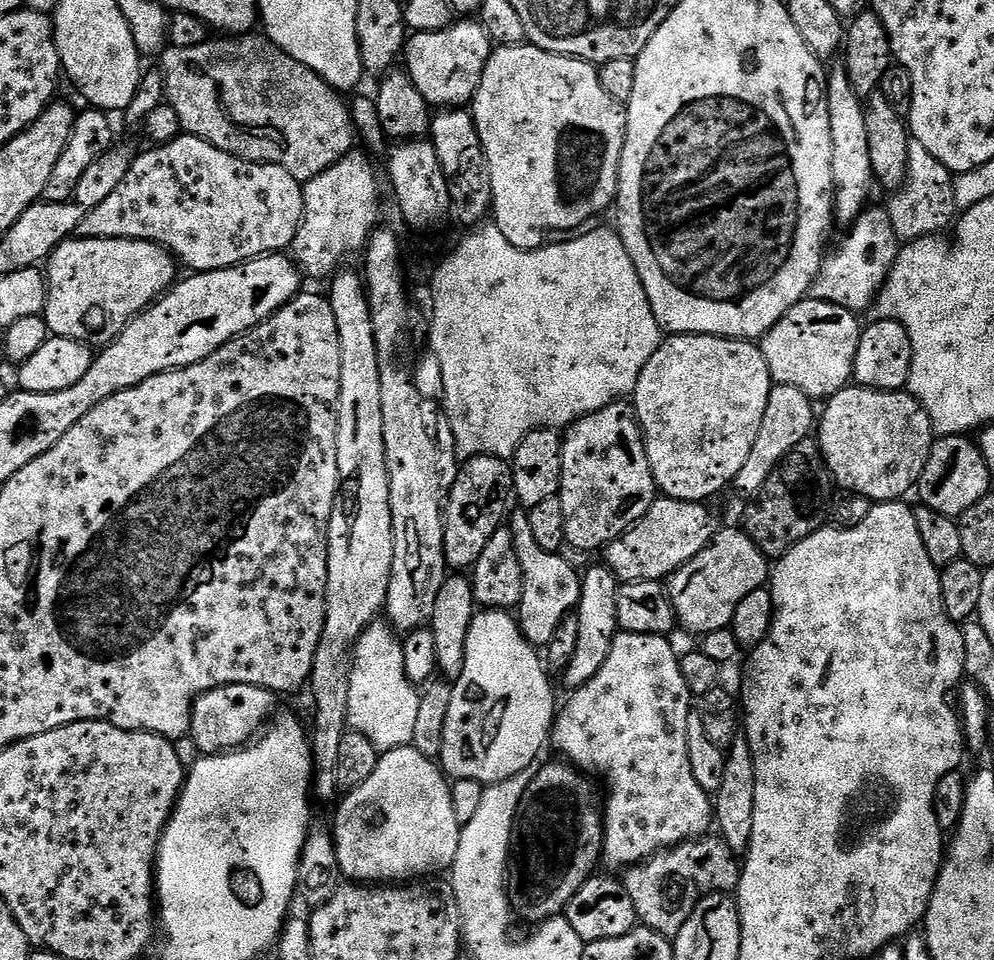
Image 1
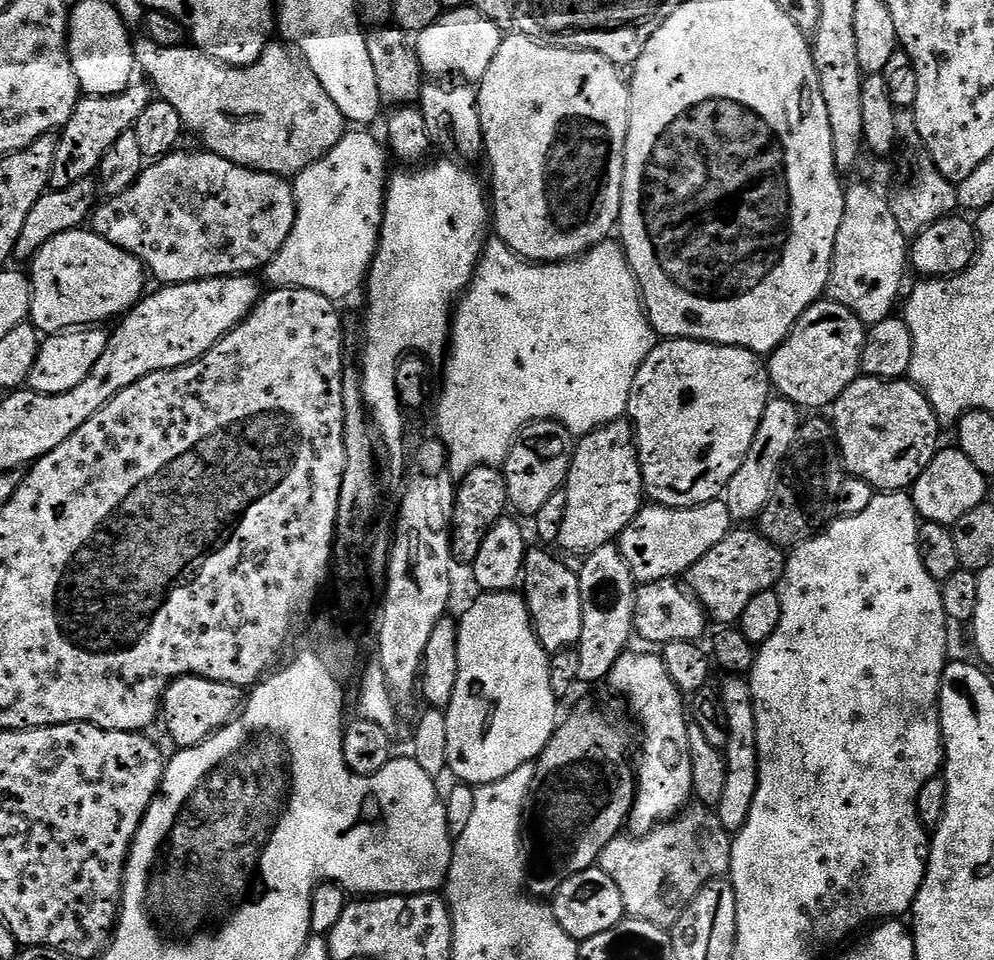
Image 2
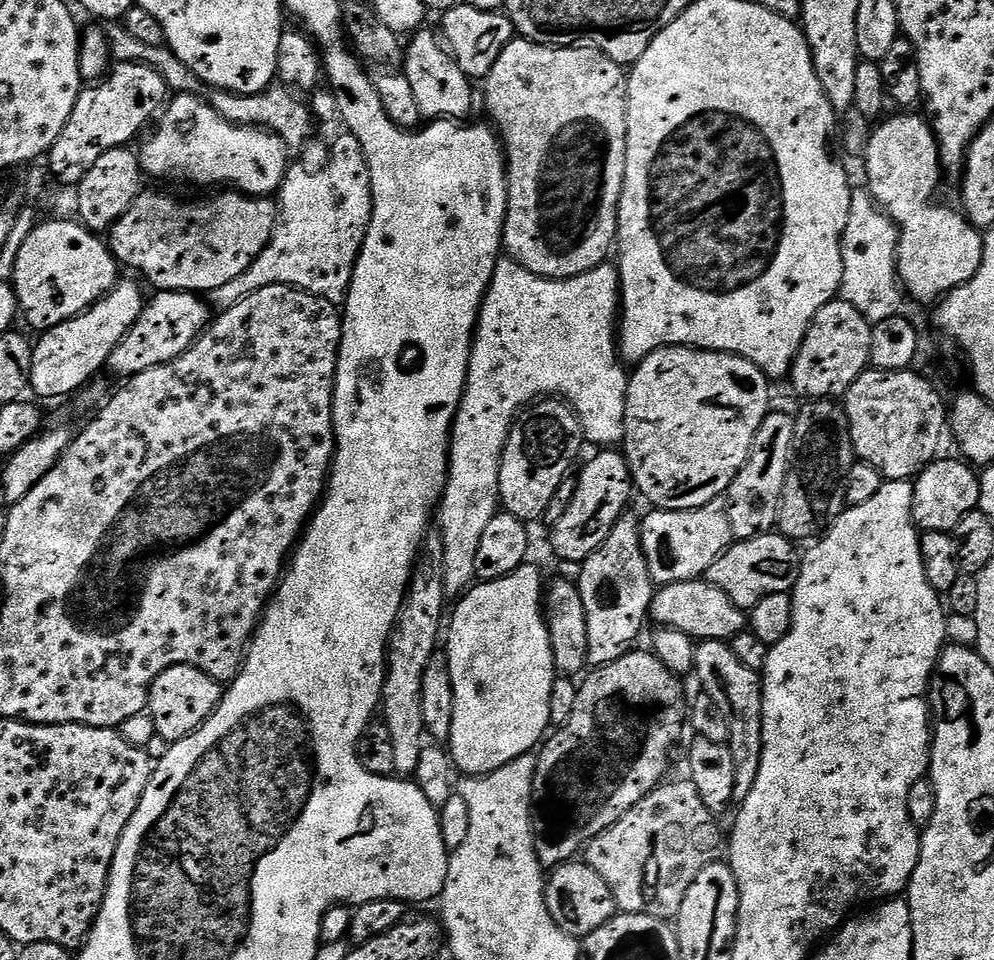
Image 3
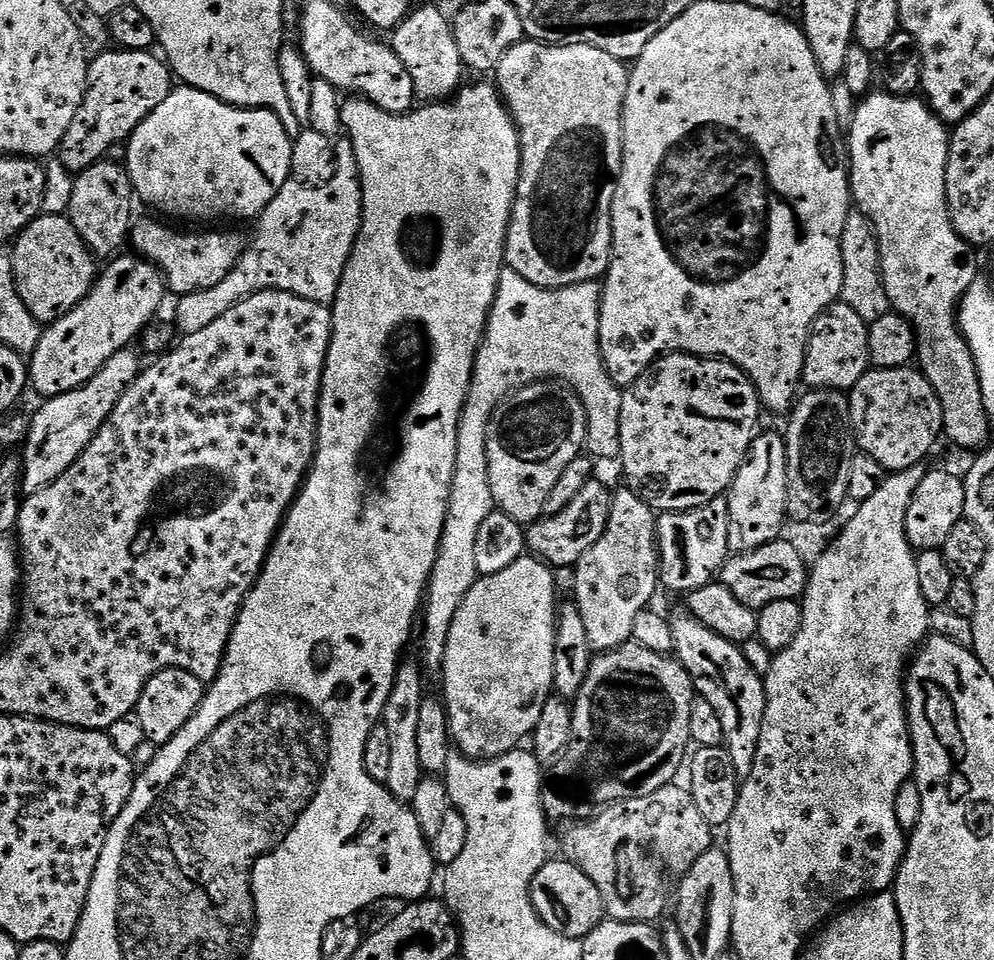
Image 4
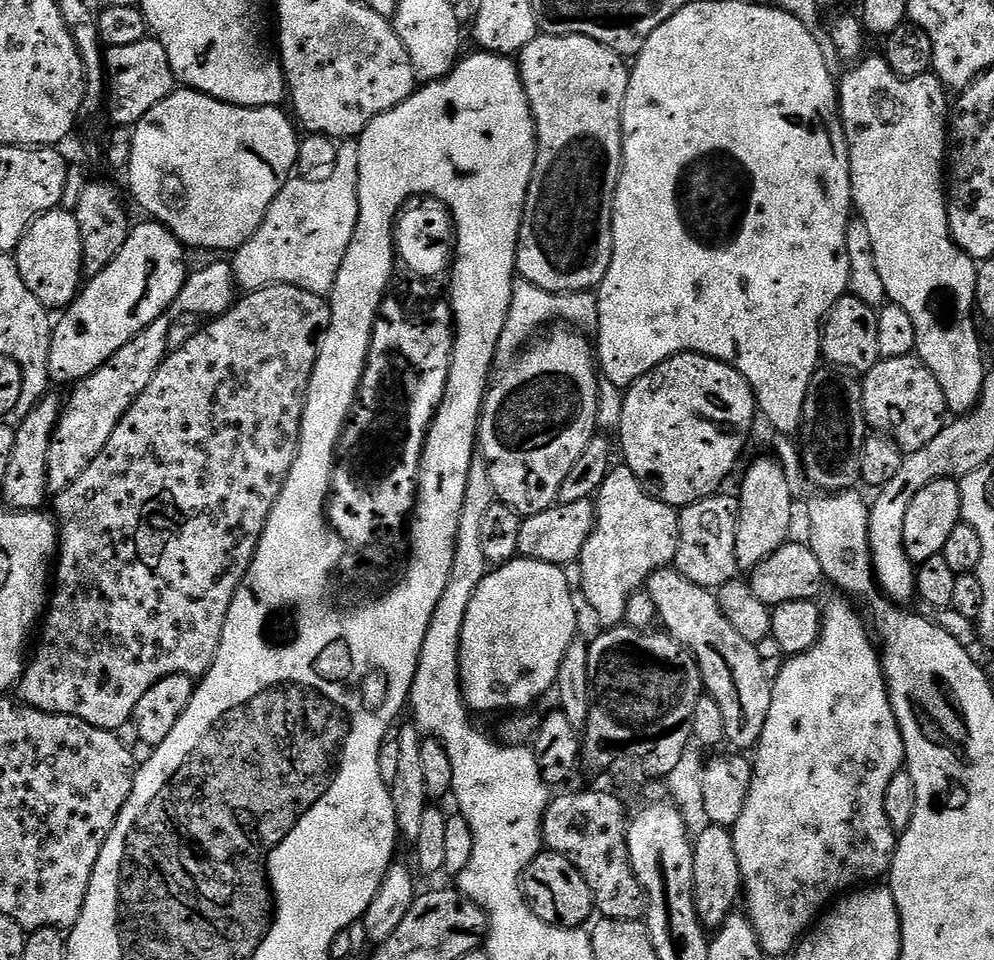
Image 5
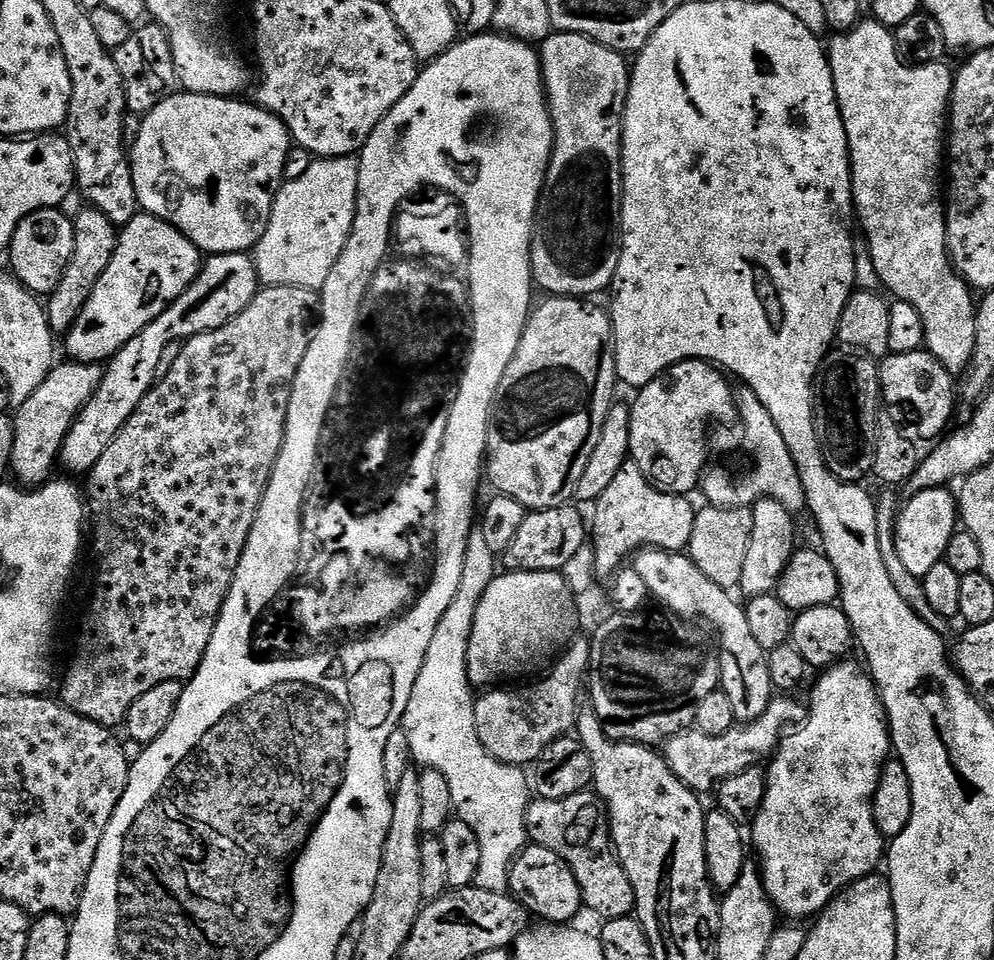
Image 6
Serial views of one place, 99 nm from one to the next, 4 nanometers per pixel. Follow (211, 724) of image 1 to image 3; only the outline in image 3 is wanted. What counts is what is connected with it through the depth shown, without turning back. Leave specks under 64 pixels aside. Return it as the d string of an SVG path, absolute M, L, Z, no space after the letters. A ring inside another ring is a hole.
M189 664L170 666L170 670L162 670L148 691L147 715L152 715L152 724L162 739L169 745L178 743L190 733L196 732L210 718L210 714L220 705L222 695L221 681L207 676Z

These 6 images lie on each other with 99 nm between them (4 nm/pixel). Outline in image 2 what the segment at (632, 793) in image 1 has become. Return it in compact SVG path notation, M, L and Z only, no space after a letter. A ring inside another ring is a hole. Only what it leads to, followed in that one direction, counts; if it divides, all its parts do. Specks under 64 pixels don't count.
M644 651L648 652L623 652L618 662L614 662L612 673L607 678L609 685L613 684L622 695L628 696L628 704L633 712L631 715L638 721L642 740L644 736L644 753L640 756L640 764L638 756L636 801L632 804L627 822L633 837L645 836L660 824L675 820L694 800L688 737L690 716L686 711L686 697L670 678L663 655L656 653L655 656L652 653L655 651Z

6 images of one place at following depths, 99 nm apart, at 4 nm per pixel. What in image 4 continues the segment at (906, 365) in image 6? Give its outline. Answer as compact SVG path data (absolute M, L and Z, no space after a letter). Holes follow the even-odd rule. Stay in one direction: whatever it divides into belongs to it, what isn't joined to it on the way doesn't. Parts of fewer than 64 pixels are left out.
M912 366L873 367L851 388L848 405L859 451L878 458L888 474L924 464L928 451L944 431L938 394L923 372Z

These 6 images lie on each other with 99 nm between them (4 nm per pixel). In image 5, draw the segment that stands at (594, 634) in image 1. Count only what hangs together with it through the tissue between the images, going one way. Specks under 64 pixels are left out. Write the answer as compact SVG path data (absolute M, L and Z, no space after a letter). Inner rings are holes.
M626 466L613 467L606 482L594 497L596 525L582 546L579 563L582 568L580 592L582 600L592 607L592 612L604 626L620 626L625 623L624 615L630 598L647 585L654 572L675 565L676 551L680 541L680 513L666 502L655 500L640 483L640 479Z

